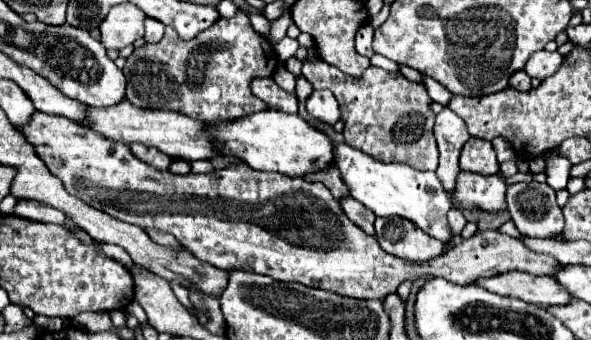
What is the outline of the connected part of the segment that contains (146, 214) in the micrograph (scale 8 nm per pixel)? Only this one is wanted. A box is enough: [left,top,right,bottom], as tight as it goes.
[17,112,561,300]

